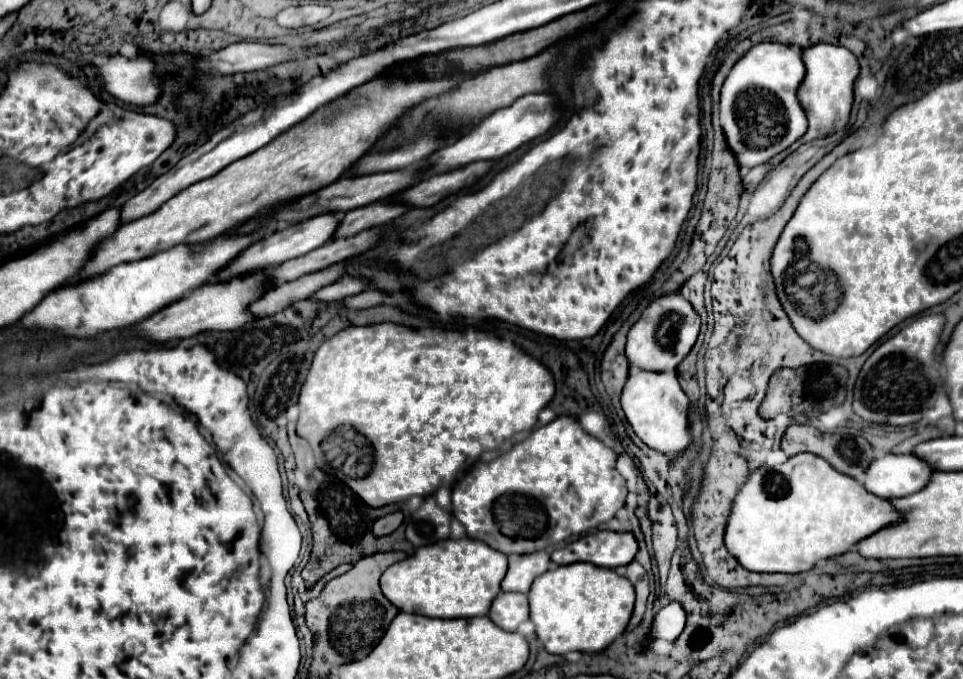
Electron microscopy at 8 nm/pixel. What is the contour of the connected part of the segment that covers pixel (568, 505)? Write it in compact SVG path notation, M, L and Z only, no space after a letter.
M559 416L551 424L535 428L507 454L495 458L493 462L477 464L463 480L459 480L453 486L453 516L469 528L473 538L475 510L487 508L499 524L499 530L509 538L539 538L545 530L549 530L549 526L555 526L555 542L561 542L571 534L581 534L611 520L615 512L625 504L627 486L615 468L617 459L618 455L611 448L607 448L595 436L587 434L573 416Z

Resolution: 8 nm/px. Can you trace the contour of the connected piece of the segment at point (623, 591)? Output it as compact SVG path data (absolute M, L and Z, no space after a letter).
M585 562L557 566L537 578L529 590L531 620L549 654L605 650L625 632L633 614L633 604L635 590L625 576L619 576L611 568L597 568Z

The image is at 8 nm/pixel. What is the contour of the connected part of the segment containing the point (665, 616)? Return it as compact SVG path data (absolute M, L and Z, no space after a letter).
M671 600L667 602L653 620L651 638L663 638L673 642L685 628L685 610L679 602Z

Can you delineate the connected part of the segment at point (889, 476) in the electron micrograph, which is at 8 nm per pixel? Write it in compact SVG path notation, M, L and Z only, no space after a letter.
M887 454L871 462L863 486L881 498L893 500L923 490L931 474L929 462L915 454Z

